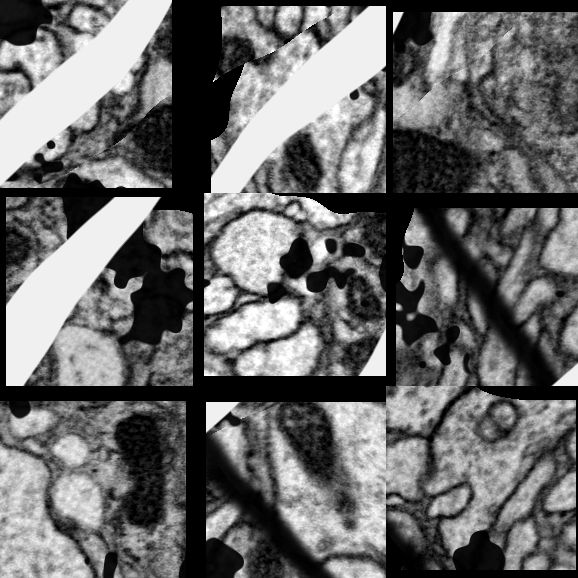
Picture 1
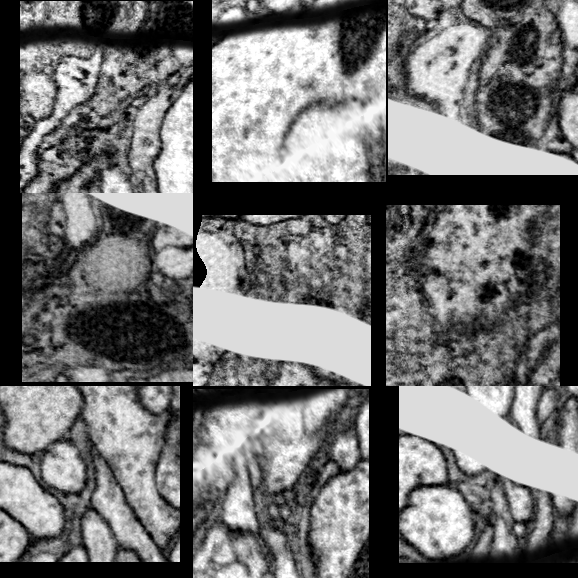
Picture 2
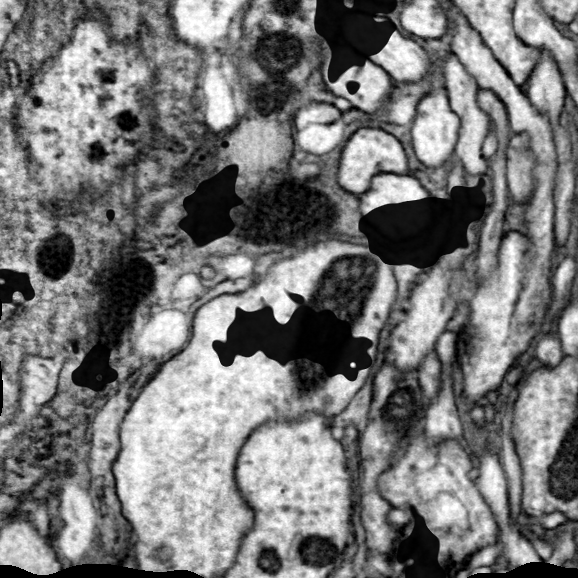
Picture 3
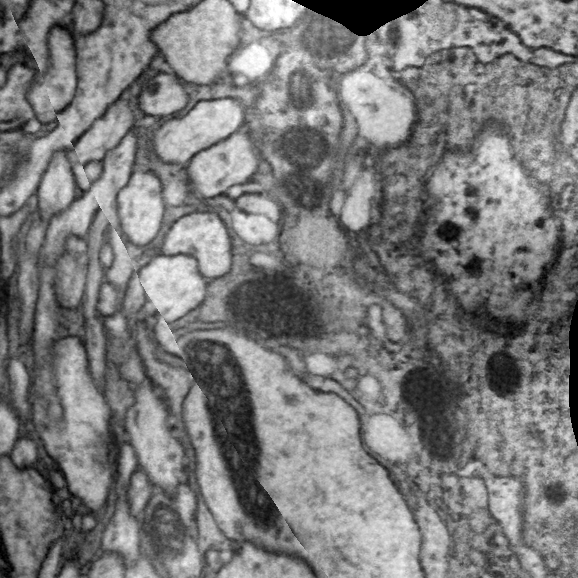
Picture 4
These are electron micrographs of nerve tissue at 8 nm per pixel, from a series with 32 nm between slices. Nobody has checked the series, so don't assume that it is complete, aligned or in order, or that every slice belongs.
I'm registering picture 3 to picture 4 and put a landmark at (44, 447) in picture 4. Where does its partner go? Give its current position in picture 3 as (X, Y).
(529, 345)

